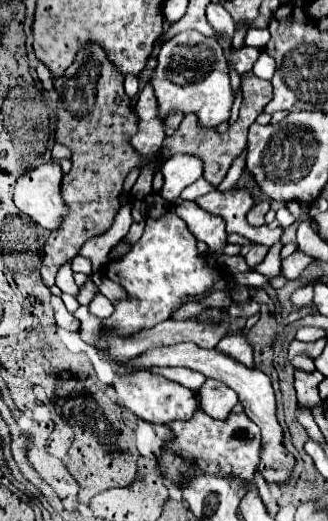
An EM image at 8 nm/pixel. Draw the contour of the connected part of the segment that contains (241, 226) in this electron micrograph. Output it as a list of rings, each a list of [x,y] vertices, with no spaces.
[[[211,190],[209,194],[201,196],[195,200],[199,208],[219,216],[225,220],[227,232],[237,232],[253,242],[271,246],[273,242],[277,242],[281,238],[281,234],[269,234],[269,228],[251,228],[245,220],[245,214],[249,212],[253,200],[247,192],[243,190],[229,190],[229,192],[219,192],[219,190]]]

